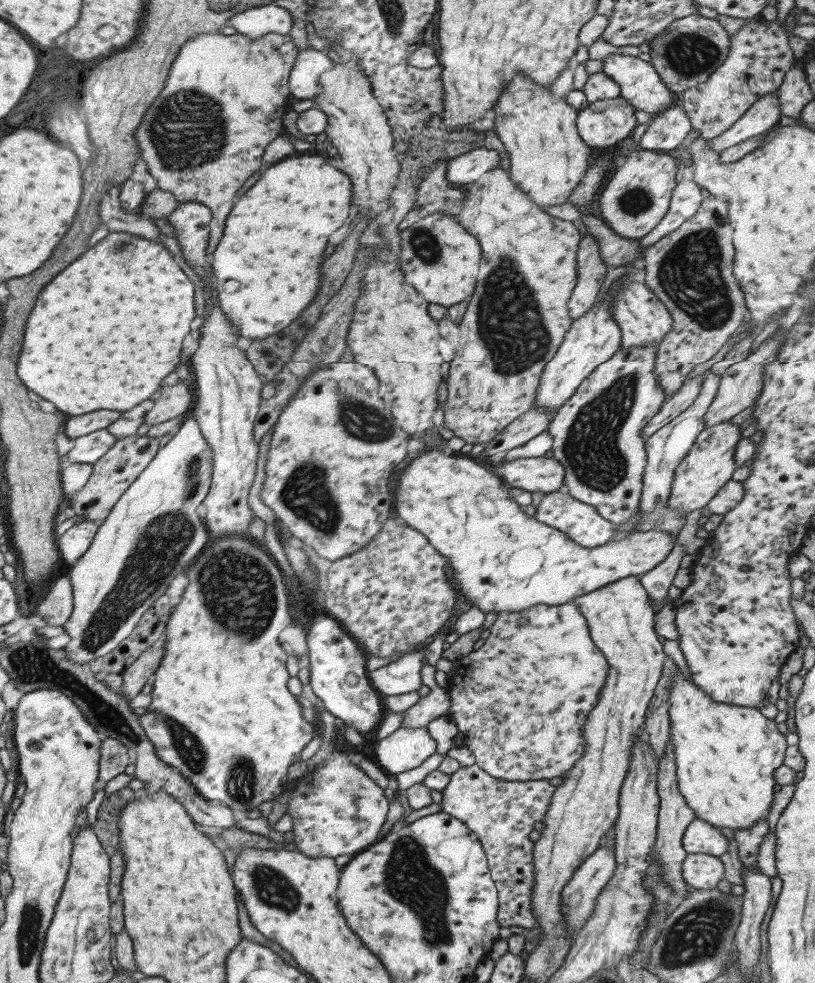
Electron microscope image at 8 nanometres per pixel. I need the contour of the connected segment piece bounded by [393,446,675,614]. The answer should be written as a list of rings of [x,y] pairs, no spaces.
[[[425,446],[423,451],[406,464],[403,471],[400,471],[398,486],[396,486],[396,492],[394,492],[393,510],[398,519],[402,520],[414,530],[421,532],[432,543],[432,546],[435,546],[436,550],[439,550],[440,554],[448,558],[449,570],[454,586],[462,592],[462,594],[467,596],[468,602],[472,604],[472,607],[478,607],[482,612],[496,612],[497,614],[503,613],[504,611],[520,612],[521,610],[530,609],[531,606],[536,605],[558,606],[564,603],[570,603],[576,597],[606,586],[608,583],[616,582],[617,580],[634,575],[641,576],[647,573],[649,570],[657,567],[661,562],[664,562],[674,548],[675,542],[670,533],[652,530],[646,532],[637,530],[620,540],[610,540],[602,546],[592,548],[580,546],[573,540],[570,540],[563,532],[547,524],[538,522],[534,517],[528,517],[526,513],[520,509],[520,506],[510,499],[510,489],[508,484],[503,482],[499,476],[496,476],[492,470],[486,469],[484,464],[470,459],[470,455],[455,455],[448,451],[438,450],[437,448],[427,449]]]

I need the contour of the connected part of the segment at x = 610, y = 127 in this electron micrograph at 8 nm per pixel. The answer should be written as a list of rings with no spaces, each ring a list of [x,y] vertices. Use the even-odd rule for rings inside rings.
[[[622,97],[591,102],[577,114],[577,130],[594,150],[604,150],[631,137],[637,126],[635,108]]]

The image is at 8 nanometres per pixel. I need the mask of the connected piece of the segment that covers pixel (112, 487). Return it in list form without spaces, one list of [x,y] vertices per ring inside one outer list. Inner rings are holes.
[[[133,435],[116,440],[114,446],[98,462],[93,464],[93,471],[89,481],[76,492],[73,501],[76,514],[87,517],[90,521],[104,520],[114,505],[128,487],[140,476],[140,473],[150,464],[159,449],[160,440],[145,436]]]

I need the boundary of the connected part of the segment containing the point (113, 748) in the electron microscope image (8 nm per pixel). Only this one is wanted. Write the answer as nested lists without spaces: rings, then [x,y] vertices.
[[[108,737],[100,748],[99,782],[104,785],[118,774],[125,772],[130,764],[128,747],[121,741]]]

